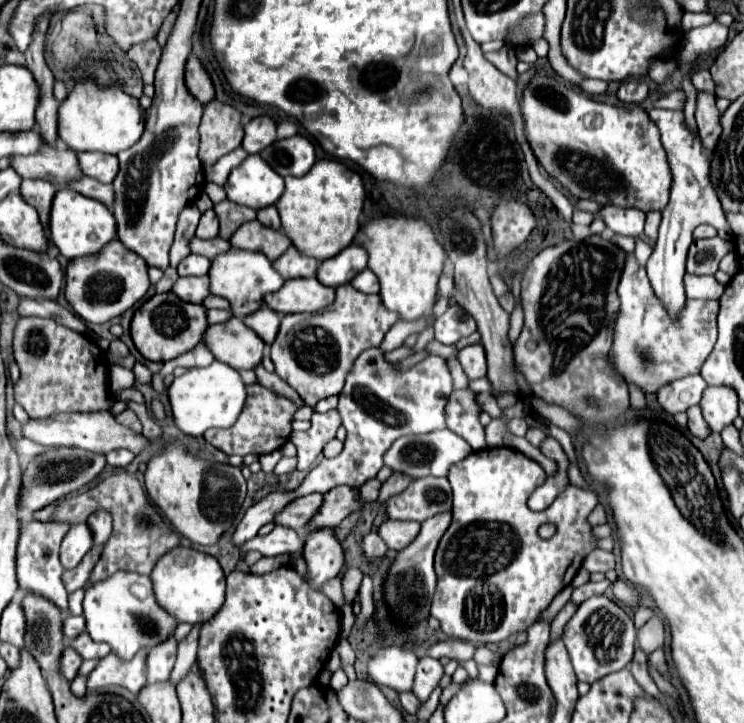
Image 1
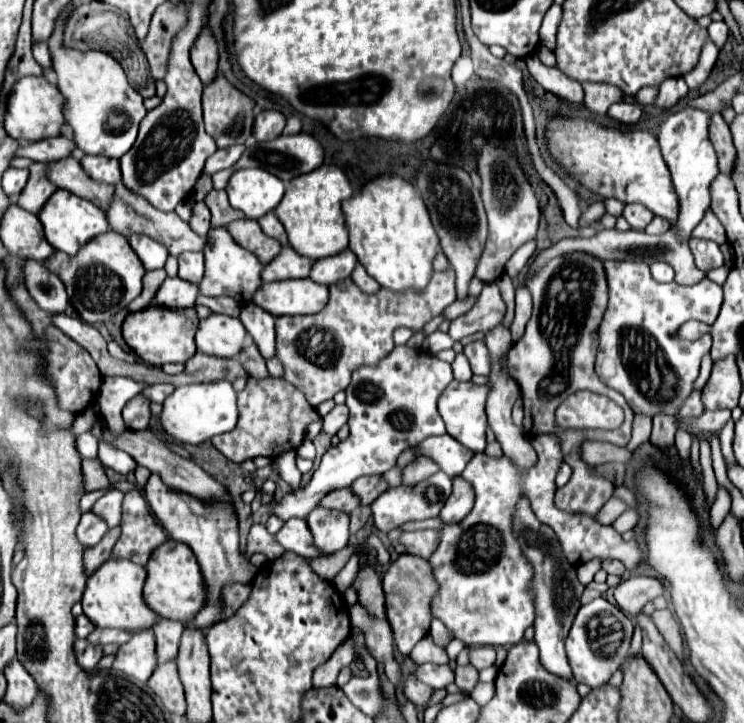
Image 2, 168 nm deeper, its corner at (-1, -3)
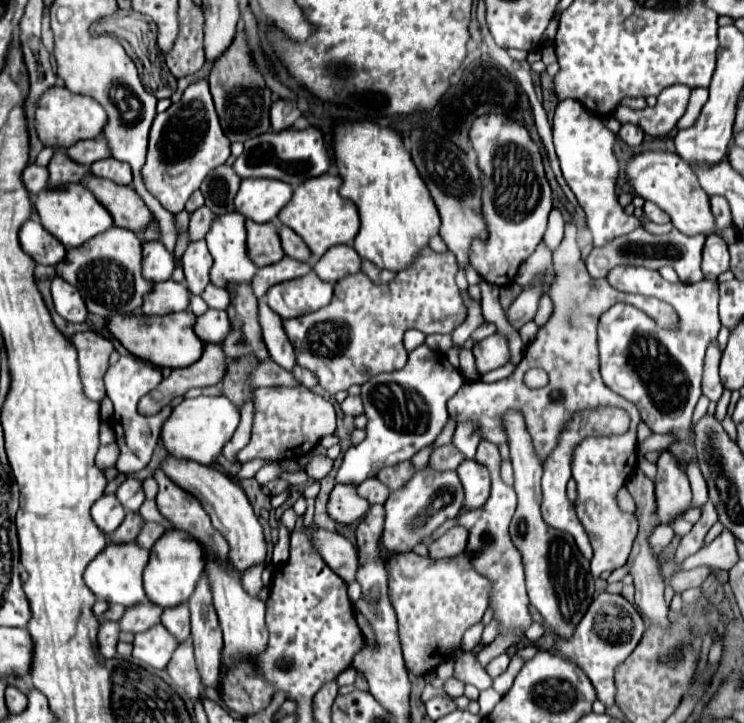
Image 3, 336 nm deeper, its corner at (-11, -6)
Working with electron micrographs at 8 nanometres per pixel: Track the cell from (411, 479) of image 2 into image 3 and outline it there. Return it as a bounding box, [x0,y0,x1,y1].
[429,446,463,472]

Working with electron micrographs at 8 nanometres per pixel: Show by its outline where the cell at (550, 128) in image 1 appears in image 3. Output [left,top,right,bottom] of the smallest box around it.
[625,150,715,234]

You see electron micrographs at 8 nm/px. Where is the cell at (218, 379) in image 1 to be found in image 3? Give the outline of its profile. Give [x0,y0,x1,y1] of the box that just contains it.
[161,394,239,464]

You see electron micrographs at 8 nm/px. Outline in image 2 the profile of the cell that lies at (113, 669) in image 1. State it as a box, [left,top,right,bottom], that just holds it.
[113,629,157,683]

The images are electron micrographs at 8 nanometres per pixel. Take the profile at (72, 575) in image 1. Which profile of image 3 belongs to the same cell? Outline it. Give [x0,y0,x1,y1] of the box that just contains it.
[111,514,143,544]

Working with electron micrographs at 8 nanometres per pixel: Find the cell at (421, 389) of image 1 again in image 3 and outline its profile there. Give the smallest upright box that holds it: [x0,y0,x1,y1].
[335,344,465,484]

